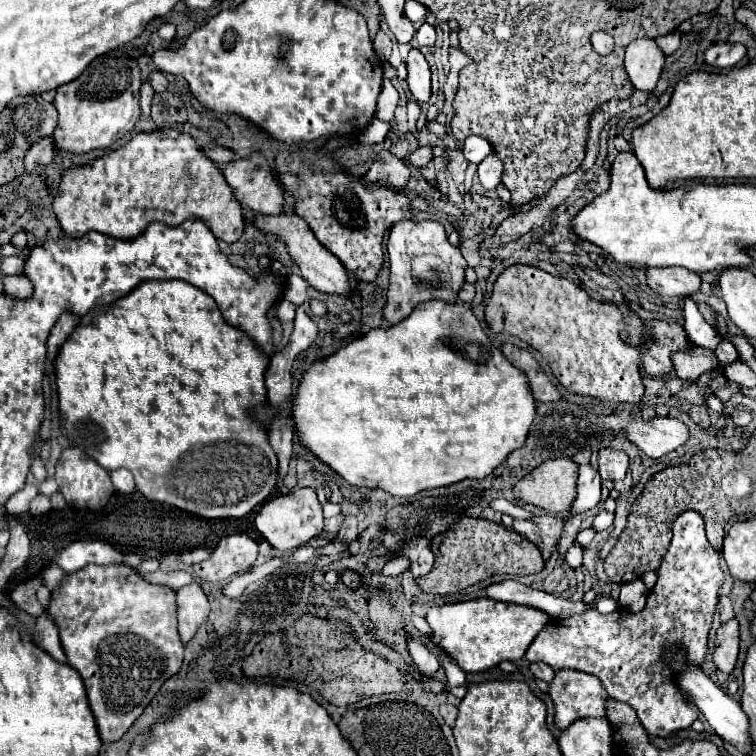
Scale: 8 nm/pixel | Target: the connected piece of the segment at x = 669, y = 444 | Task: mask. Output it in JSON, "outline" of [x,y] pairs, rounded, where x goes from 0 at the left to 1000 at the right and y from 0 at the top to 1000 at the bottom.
{"outline":[[[864,553],[858,558],[840,556],[829,563],[829,577],[856,603],[874,606],[911,582],[911,566],[893,553]]]}

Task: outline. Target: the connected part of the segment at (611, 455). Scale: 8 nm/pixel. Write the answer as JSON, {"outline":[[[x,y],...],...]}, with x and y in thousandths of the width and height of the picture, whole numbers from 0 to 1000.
{"outline":[[[798,593],[792,598],[792,627],[798,635],[824,635],[829,627],[832,606],[824,598]]]}

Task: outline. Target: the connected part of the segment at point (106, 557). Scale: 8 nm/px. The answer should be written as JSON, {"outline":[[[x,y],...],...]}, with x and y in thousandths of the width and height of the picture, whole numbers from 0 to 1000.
{"outline":[[[99,714],[91,722],[86,722],[70,743],[83,754],[83,757],[102,757],[112,751],[115,746],[160,746],[163,733],[152,728],[149,722],[131,717],[131,714]]]}

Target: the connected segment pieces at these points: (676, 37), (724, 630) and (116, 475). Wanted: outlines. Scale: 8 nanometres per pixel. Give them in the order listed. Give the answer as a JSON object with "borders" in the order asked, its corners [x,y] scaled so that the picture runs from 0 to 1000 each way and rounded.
{"borders":[[[[893,40],[893,42],[888,42],[888,45],[880,45],[880,48],[866,50],[869,61],[872,61],[882,74],[888,74],[888,71],[893,71],[893,69],[896,69],[896,63],[898,63],[898,53],[901,53],[901,42],[898,42],[898,40]]],[[[967,817],[948,831],[946,860],[940,870],[954,889],[967,892],[975,876],[975,865],[978,865],[978,823]]],[[[157,619],[157,622],[149,622],[147,624],[147,635],[149,635],[149,643],[155,651],[160,653],[171,653],[179,648],[179,638],[176,638],[176,627],[165,619]]]]}

